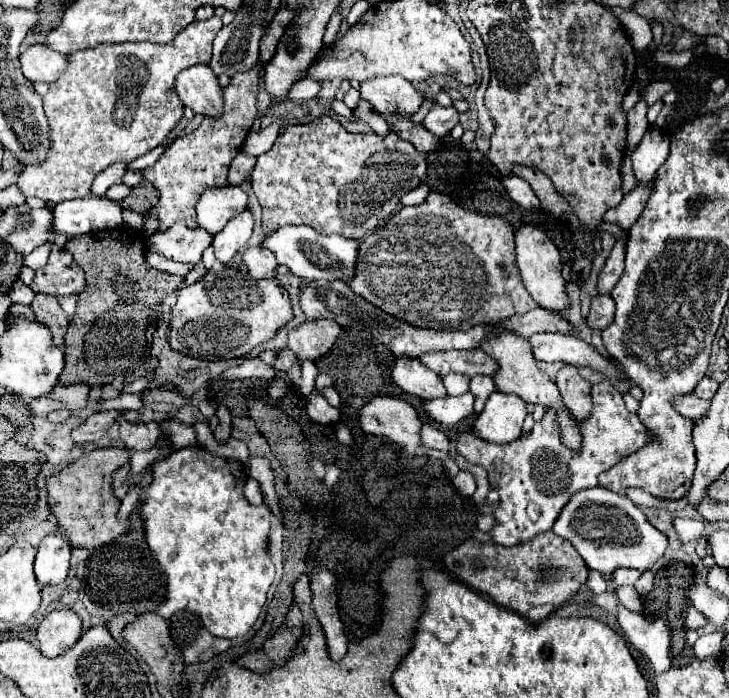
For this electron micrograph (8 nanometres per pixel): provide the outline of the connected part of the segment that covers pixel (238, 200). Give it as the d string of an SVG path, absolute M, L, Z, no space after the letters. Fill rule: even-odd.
M239 186L207 188L197 204L199 226L211 234L217 234L237 212L245 210L247 204L249 198Z

